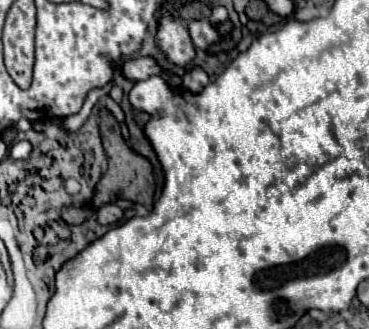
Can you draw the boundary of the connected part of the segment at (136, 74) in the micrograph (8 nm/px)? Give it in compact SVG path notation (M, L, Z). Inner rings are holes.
M136 57L136 59L122 63L120 73L122 73L122 77L126 77L130 81L142 81L152 75L162 75L160 67L150 57Z

